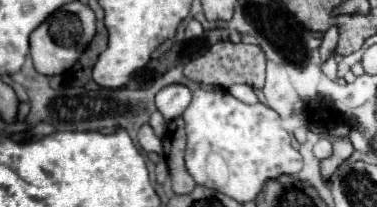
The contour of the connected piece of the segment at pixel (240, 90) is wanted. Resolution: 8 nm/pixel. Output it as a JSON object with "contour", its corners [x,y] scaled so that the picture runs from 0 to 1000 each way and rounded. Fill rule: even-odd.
{"contour":[[[618,411],[607,430],[607,449],[618,469],[629,469],[634,488],[645,488],[645,498],[676,498],[682,488],[682,459],[676,459],[676,440],[660,411]]]}

